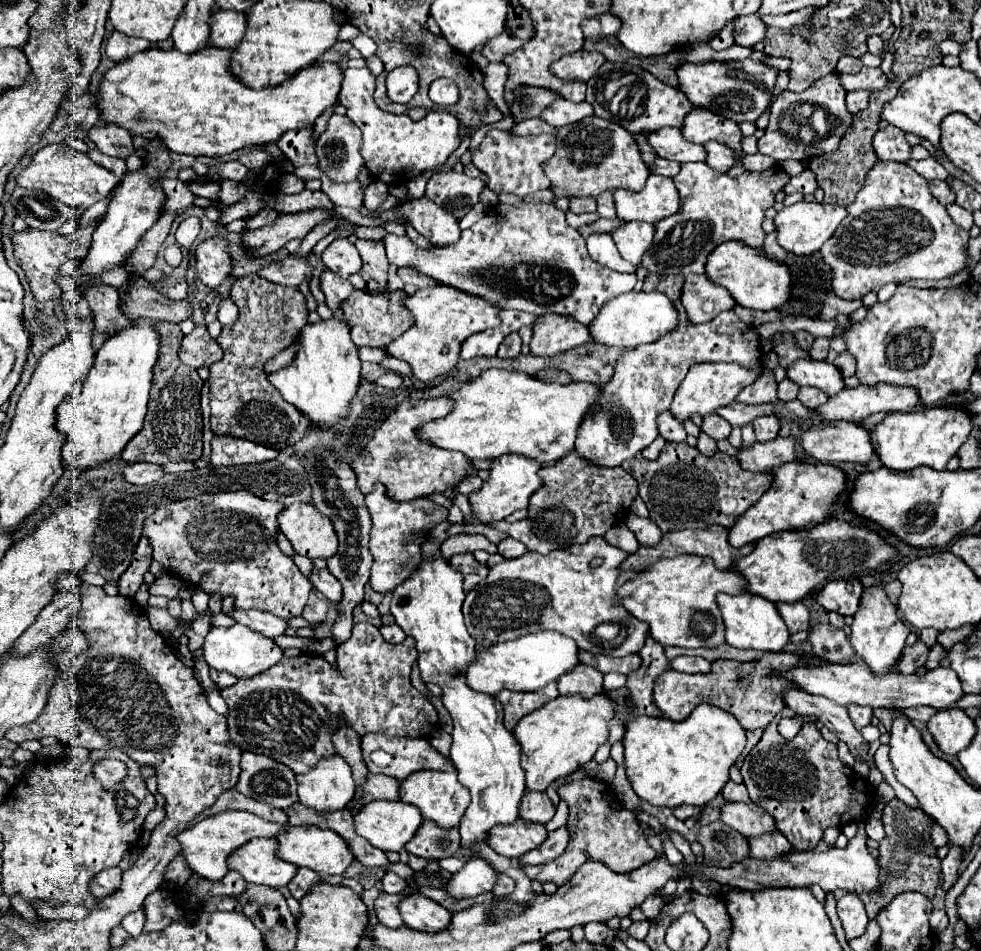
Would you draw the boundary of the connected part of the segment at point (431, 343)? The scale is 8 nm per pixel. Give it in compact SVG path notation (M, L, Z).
M444 284L422 288L416 294L408 296L404 304L408 304L408 310L414 314L416 322L408 332L404 332L390 346L386 346L386 352L394 358L406 360L414 368L414 376L424 382L430 382L456 366L460 358L460 346L468 336L486 328L500 326L502 310L496 308L496 304Z

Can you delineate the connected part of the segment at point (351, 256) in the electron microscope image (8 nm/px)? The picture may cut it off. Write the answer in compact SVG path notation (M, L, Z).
M346 238L334 240L322 254L322 262L340 278L348 278L350 274L358 272L362 268L362 258L354 244L350 244Z

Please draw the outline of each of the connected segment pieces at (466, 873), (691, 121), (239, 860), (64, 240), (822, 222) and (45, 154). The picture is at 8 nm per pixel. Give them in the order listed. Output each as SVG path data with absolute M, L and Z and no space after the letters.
M472 858L460 872L454 874L446 890L454 898L470 898L492 892L492 888L496 886L496 878L498 878L498 870L494 870L482 858Z
M702 106L692 108L686 114L680 132L686 140L692 140L696 144L702 144L708 140L720 140L720 142L726 142L728 146L742 152L742 146L740 146L742 132L738 128L738 124L724 116L714 114L712 110L702 108Z
M256 838L232 852L232 856L228 858L228 866L230 870L240 872L246 882L282 888L292 882L298 868L280 860L276 852L276 838Z
M94 226L76 230L70 236L60 236L58 232L41 231L29 228L22 232L15 232L12 236L14 242L14 257L20 268L26 272L26 278L30 282L30 290L38 302L46 302L60 296L60 288L54 284L54 278L58 276L58 268L68 260L82 260L90 248Z
M798 202L798 204L792 204L792 206L786 206L782 208L776 218L774 218L774 224L776 224L776 232L778 232L778 242L782 248L786 248L788 252L794 252L794 254L814 254L822 248L822 244L832 238L832 234L836 232L836 228L840 226L840 222L848 216L846 208L844 206L838 206L838 204L820 204L820 202Z
M48 144L34 154L30 166L22 170L16 180L18 180L18 186L42 190L72 208L78 208L78 206L88 208L100 200L106 200L110 190L118 184L120 178L110 170L92 162L88 154L74 152L68 144Z

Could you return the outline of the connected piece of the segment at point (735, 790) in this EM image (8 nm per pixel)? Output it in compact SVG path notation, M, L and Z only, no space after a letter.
M732 780L722 788L722 794L728 802L744 802L744 804L750 804L752 800L748 798L748 792L746 792L746 786L744 784L734 784Z

